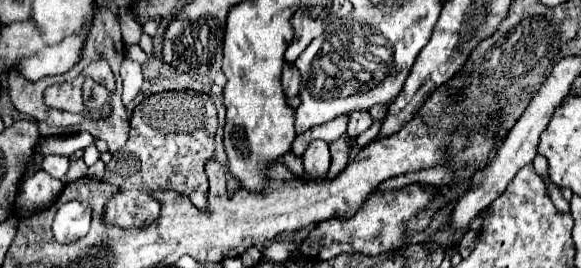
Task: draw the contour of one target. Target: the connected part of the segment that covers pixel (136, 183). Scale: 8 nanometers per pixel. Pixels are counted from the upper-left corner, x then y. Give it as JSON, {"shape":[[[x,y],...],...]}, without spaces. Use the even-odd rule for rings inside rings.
{"shape":[[[195,90],[153,94],[135,108],[129,126],[131,126],[129,142],[113,154],[103,176],[103,182],[117,186],[119,192],[107,200],[101,222],[105,226],[117,226],[123,230],[145,228],[153,224],[161,212],[161,204],[153,196],[153,192],[157,190],[177,190],[183,196],[187,196],[197,208],[205,208],[209,186],[207,186],[207,176],[203,166],[207,160],[213,158],[213,136],[217,130],[217,108],[213,104],[213,98],[209,94],[195,92]]]}

